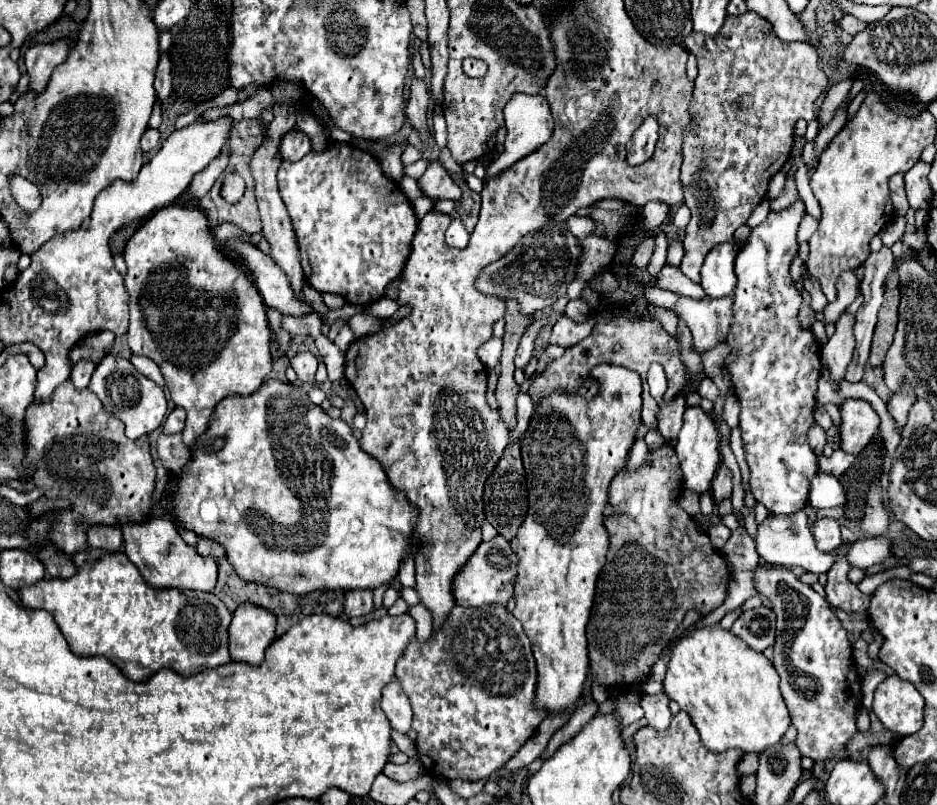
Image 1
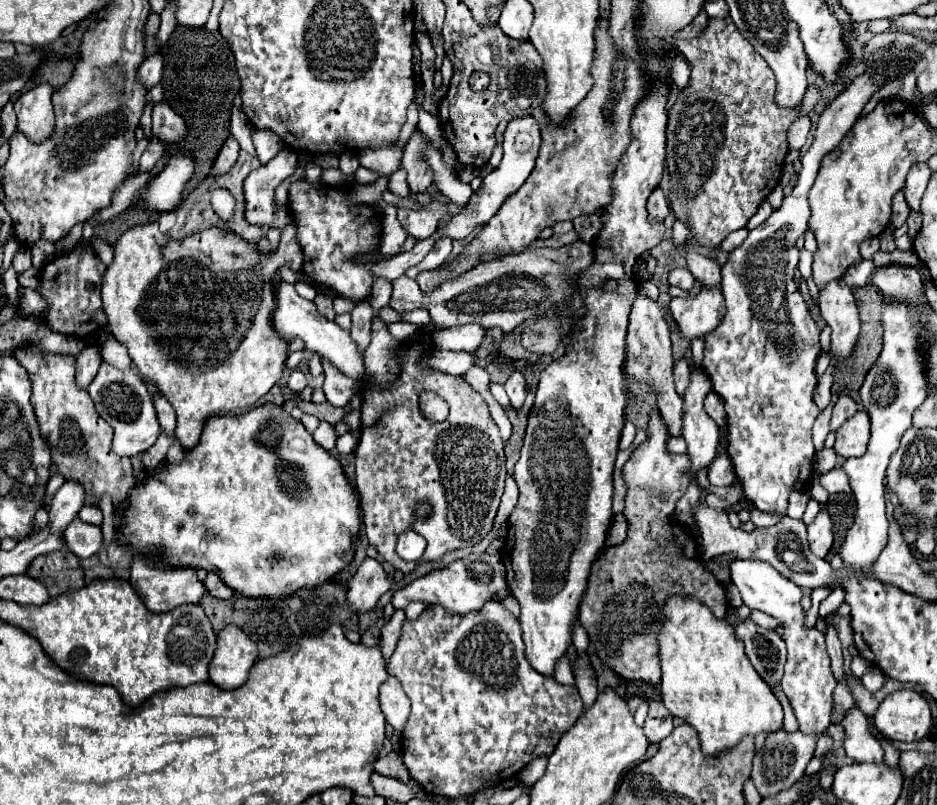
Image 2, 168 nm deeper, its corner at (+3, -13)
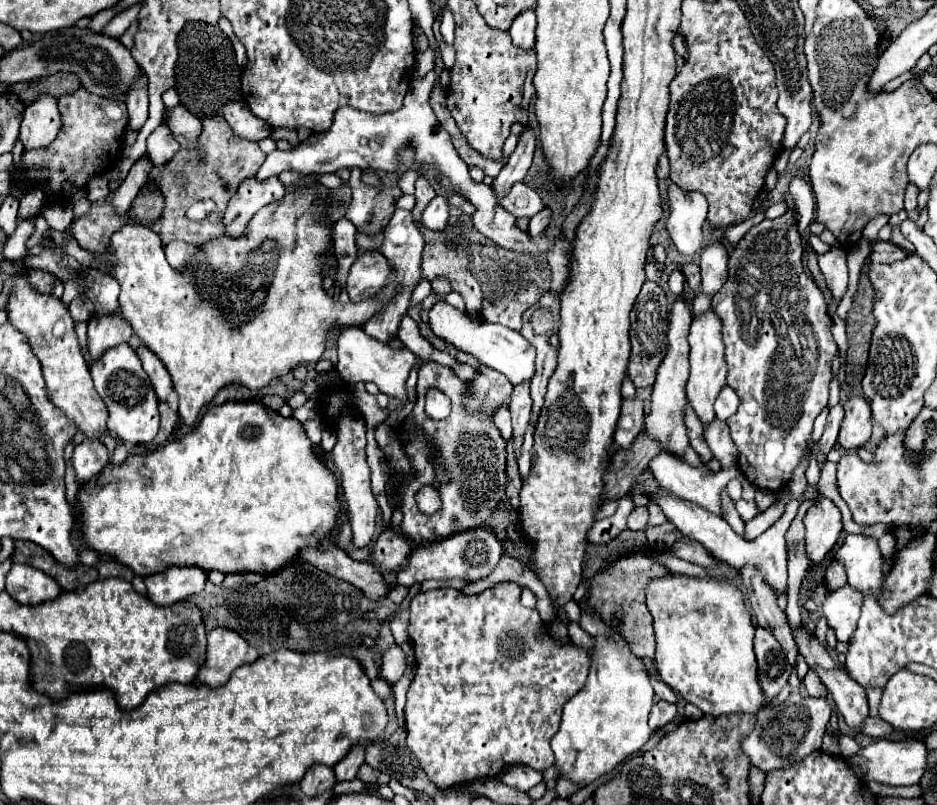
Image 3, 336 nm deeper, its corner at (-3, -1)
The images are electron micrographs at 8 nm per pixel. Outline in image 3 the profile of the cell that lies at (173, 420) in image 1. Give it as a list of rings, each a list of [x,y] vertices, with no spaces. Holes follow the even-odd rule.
[[[138,346],[138,358],[142,360],[142,366],[146,370],[146,374],[150,376],[152,380],[152,386],[158,394],[160,400],[166,400],[166,396],[170,394],[172,390],[172,380],[170,380],[170,374],[166,372],[166,366],[158,360],[158,356],[154,356],[154,352],[150,352],[146,346]]]

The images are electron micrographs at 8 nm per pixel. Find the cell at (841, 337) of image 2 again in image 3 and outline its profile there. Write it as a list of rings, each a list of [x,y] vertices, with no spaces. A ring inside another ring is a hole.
[[[830,248],[826,254],[818,256],[820,270],[826,278],[826,284],[836,302],[842,300],[846,286],[848,286],[848,266],[846,266],[846,252],[842,248]]]

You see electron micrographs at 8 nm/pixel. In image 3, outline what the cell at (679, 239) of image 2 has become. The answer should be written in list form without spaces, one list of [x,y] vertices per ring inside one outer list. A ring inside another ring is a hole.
[[[668,182],[668,220],[666,228],[682,254],[702,250],[702,224],[708,214],[706,198],[700,192],[684,192],[674,182]]]

